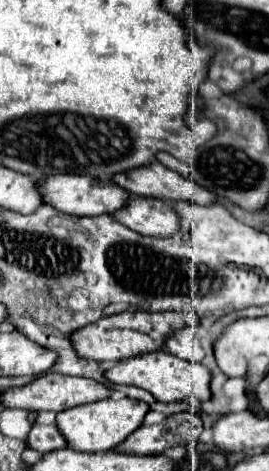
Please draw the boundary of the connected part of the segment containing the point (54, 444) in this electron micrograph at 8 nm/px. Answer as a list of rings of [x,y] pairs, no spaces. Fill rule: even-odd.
[[[33,423],[25,441],[31,449],[39,453],[49,453],[49,451],[55,451],[67,445],[55,425],[39,425],[39,423]]]

